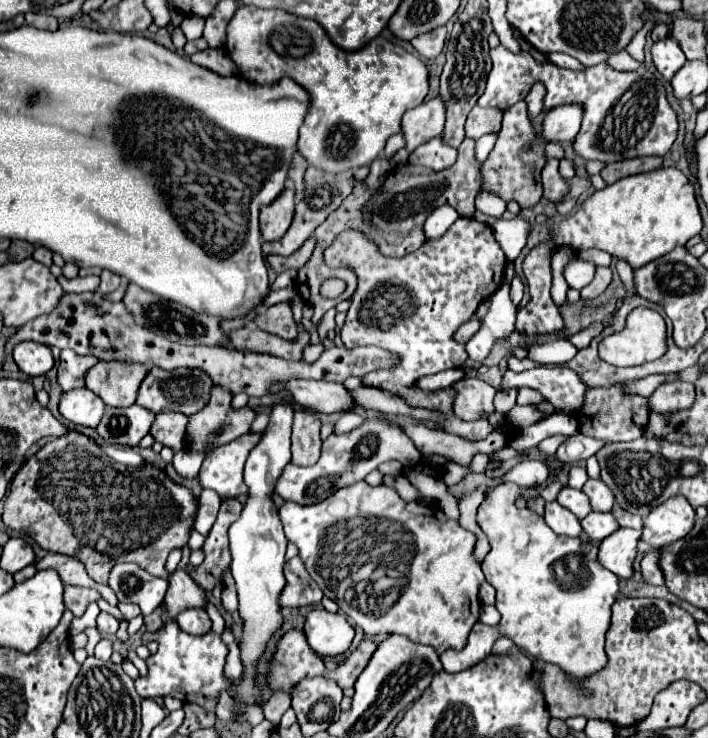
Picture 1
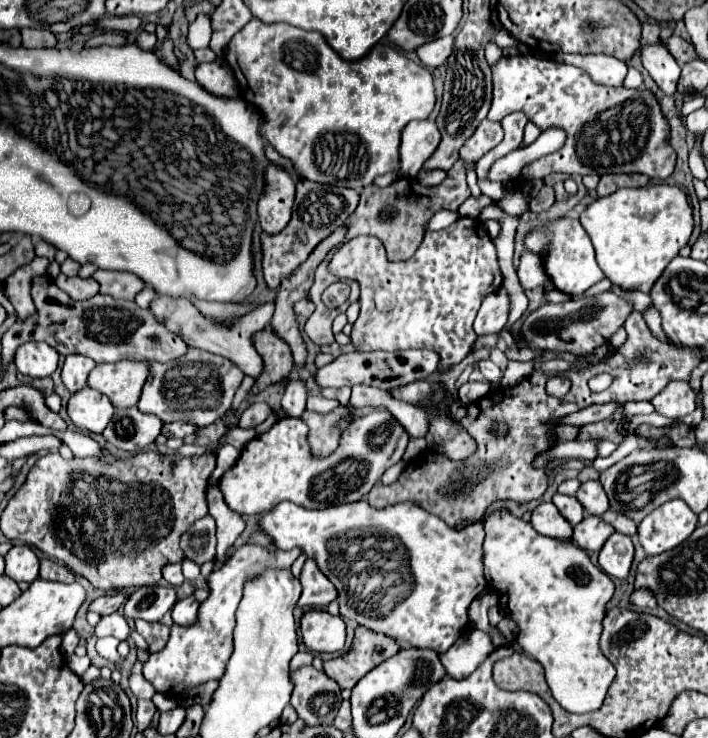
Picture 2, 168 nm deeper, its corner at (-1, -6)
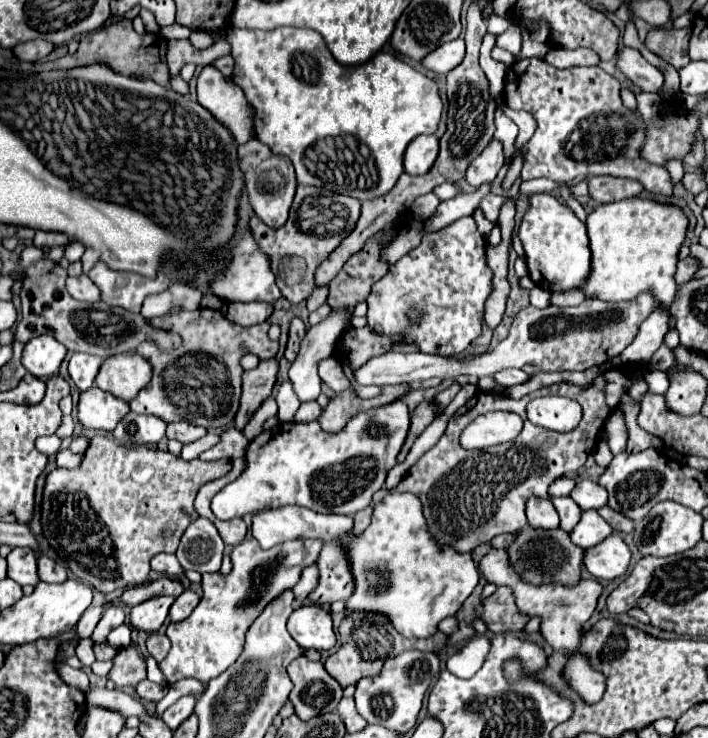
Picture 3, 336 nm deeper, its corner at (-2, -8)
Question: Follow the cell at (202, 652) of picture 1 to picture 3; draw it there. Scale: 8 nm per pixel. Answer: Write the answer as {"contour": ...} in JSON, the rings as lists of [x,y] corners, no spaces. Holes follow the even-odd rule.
{"contour":[[[246,539],[234,547],[230,555],[232,571],[228,575],[202,575],[204,595],[198,607],[188,619],[180,623],[170,623],[166,629],[166,635],[172,641],[172,649],[158,663],[158,667],[164,673],[168,685],[188,677],[208,683],[210,679],[226,671],[226,667],[230,667],[238,659],[244,643],[244,633],[250,627],[250,623],[276,595],[280,595],[286,589],[292,589],[298,583],[302,569],[318,559],[320,549],[322,541],[298,539],[264,551],[258,547],[256,539]]]}

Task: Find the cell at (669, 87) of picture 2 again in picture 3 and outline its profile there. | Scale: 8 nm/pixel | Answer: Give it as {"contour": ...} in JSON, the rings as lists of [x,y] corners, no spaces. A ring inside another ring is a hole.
{"contour":[[[624,47],[620,51],[620,59],[618,59],[618,69],[630,79],[634,81],[636,85],[640,85],[644,91],[650,91],[650,93],[658,93],[664,85],[664,75],[654,67],[650,65],[642,53],[638,49],[630,49],[630,47]]]}

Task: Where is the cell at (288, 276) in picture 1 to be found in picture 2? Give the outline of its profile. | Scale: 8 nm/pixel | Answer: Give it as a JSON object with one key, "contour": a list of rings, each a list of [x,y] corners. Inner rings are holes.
{"contour":[[[159,295],[153,303],[151,303],[151,313],[157,315],[157,319],[167,327],[171,329],[175,335],[179,335],[187,345],[191,347],[197,347],[197,349],[205,349],[205,351],[211,351],[211,353],[217,353],[221,357],[231,357],[233,363],[237,363],[237,367],[245,373],[245,375],[251,375],[251,377],[259,377],[261,373],[261,355],[253,349],[253,341],[251,337],[261,331],[263,327],[269,325],[271,317],[273,317],[273,303],[265,303],[261,305],[259,309],[243,315],[243,317],[237,317],[233,319],[233,325],[231,327],[223,327],[223,325],[213,325],[213,321],[209,317],[203,317],[185,297],[179,297],[179,299],[173,299],[173,297],[167,297],[167,295]]]}

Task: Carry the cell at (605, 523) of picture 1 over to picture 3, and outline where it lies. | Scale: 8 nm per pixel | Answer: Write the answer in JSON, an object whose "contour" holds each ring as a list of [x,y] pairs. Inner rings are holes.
{"contour":[[[584,511],[580,523],[570,533],[572,541],[578,547],[582,547],[584,551],[602,543],[608,535],[612,535],[612,529],[608,527],[608,523],[596,511]]]}

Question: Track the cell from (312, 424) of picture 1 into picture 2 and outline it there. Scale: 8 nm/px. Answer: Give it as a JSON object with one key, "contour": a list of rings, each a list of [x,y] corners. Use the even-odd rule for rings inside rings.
{"contour":[[[339,405],[335,411],[327,415],[309,413],[309,411],[303,413],[301,419],[309,425],[309,443],[315,457],[325,457],[333,453],[333,449],[337,449],[343,433],[343,429],[339,429],[339,421],[349,415],[353,417],[353,409],[343,405]]]}

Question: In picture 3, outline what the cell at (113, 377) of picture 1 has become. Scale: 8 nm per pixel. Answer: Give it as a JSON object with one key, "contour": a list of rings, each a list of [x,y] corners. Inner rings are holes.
{"contour":[[[138,353],[112,355],[106,359],[94,379],[94,385],[112,393],[122,401],[132,401],[142,387],[148,385],[152,367]]]}

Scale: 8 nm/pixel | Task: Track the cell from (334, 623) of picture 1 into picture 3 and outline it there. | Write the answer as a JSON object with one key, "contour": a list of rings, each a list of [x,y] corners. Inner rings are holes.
{"contour":[[[302,605],[292,611],[288,631],[302,649],[332,649],[336,645],[330,611],[320,605]]]}

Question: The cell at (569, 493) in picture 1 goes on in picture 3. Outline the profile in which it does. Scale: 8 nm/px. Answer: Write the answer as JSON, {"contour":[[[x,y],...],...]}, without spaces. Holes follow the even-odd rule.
{"contour":[[[554,497],[552,499],[558,515],[560,515],[560,529],[564,529],[566,533],[572,531],[574,525],[578,525],[582,509],[574,503],[572,497]]]}

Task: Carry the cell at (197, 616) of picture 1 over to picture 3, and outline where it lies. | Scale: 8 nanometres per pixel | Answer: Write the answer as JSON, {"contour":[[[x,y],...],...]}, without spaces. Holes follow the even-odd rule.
{"contour":[[[186,589],[180,597],[176,597],[174,605],[170,607],[170,621],[174,621],[174,623],[184,621],[196,609],[198,603],[200,603],[200,597],[194,591]]]}

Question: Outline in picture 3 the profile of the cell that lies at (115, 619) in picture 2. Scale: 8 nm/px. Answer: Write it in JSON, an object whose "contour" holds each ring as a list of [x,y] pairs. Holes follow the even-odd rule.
{"contour":[[[112,605],[110,609],[104,611],[104,615],[102,615],[98,627],[96,627],[94,633],[92,633],[92,641],[94,641],[94,643],[102,643],[102,641],[106,641],[108,633],[110,633],[112,629],[120,627],[124,621],[126,621],[124,607],[122,607],[122,605]]]}

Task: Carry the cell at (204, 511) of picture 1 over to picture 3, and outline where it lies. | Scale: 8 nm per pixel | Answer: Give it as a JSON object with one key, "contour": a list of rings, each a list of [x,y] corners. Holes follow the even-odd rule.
{"contour":[[[200,517],[182,535],[176,557],[186,571],[216,573],[222,563],[222,551],[224,541],[218,535],[218,529],[212,521]]]}

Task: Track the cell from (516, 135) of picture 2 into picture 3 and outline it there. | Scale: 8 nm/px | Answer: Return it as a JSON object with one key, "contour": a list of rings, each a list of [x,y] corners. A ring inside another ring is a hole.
{"contour":[[[504,105],[504,111],[506,111],[506,115],[518,125],[518,137],[516,137],[516,143],[514,143],[514,147],[516,149],[522,149],[522,145],[526,145],[528,143],[528,139],[534,135],[534,131],[536,131],[536,119],[530,115],[530,113],[526,113],[526,111],[514,111],[514,109],[508,109],[506,105]]]}

